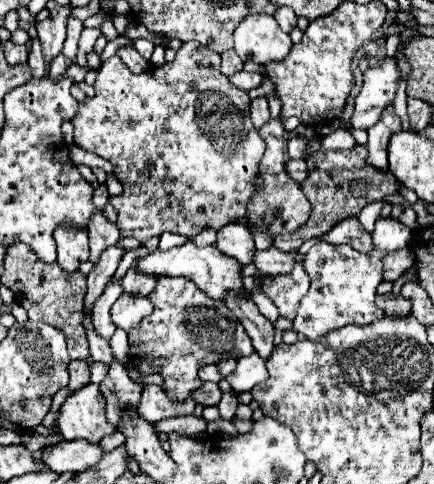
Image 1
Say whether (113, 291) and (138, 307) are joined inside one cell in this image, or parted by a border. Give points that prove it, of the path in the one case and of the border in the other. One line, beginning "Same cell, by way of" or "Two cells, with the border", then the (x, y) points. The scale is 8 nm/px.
Two cells, with the border (116, 328), (111, 320), (110, 311), (113, 304), (124, 293)

